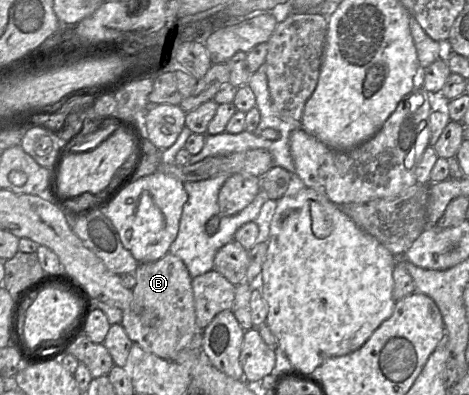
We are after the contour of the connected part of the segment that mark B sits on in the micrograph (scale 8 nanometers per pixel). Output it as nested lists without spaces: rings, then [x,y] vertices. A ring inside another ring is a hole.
[[[171,253],[163,258],[139,264],[134,272],[136,285],[132,289],[131,310],[122,310],[121,325],[129,339],[145,352],[162,359],[174,361],[183,349],[202,349],[202,332],[196,323],[195,304],[192,290],[192,277],[183,261]],[[141,309],[155,310],[158,323],[145,325],[140,318]]]

